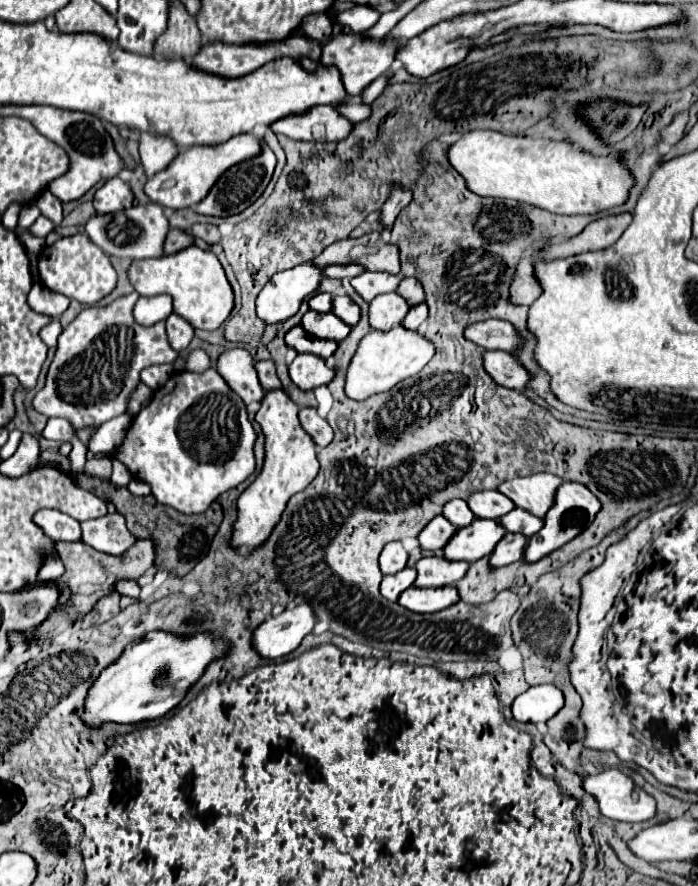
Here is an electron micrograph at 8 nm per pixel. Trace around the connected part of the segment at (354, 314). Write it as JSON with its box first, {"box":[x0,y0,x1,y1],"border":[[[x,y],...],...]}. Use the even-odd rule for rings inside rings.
{"box":[333,296,361,326],"border":[[[349,296],[333,298],[333,314],[349,326],[355,326],[361,320],[361,308]]]}

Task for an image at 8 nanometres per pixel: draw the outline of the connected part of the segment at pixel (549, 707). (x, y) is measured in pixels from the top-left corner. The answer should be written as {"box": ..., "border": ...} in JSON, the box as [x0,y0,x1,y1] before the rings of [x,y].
{"box":[513,684,563,722],"border":[[[553,684],[531,686],[513,702],[513,718],[517,722],[547,722],[563,708],[563,692]]]}

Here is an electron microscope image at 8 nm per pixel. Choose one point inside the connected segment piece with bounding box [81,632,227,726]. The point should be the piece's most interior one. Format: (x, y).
(151, 677)

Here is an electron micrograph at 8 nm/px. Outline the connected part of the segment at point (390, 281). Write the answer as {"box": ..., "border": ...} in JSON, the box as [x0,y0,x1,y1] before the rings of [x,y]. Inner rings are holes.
{"box":[351,272,401,302],"border":[[[363,272],[361,276],[353,278],[351,284],[353,288],[367,300],[371,302],[377,294],[393,292],[397,290],[397,284],[401,282],[401,276],[393,276],[389,272]]]}

